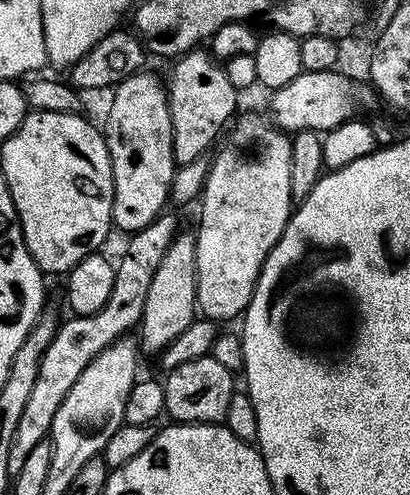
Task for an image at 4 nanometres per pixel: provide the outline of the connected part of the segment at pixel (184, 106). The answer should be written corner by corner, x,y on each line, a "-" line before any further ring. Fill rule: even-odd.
207,50
188,51
173,63
176,64
169,69
168,79
166,75
166,90
172,118
172,148
177,164
182,164
203,159
213,150
214,144
237,114
238,88
230,85
230,77
226,77
223,66

